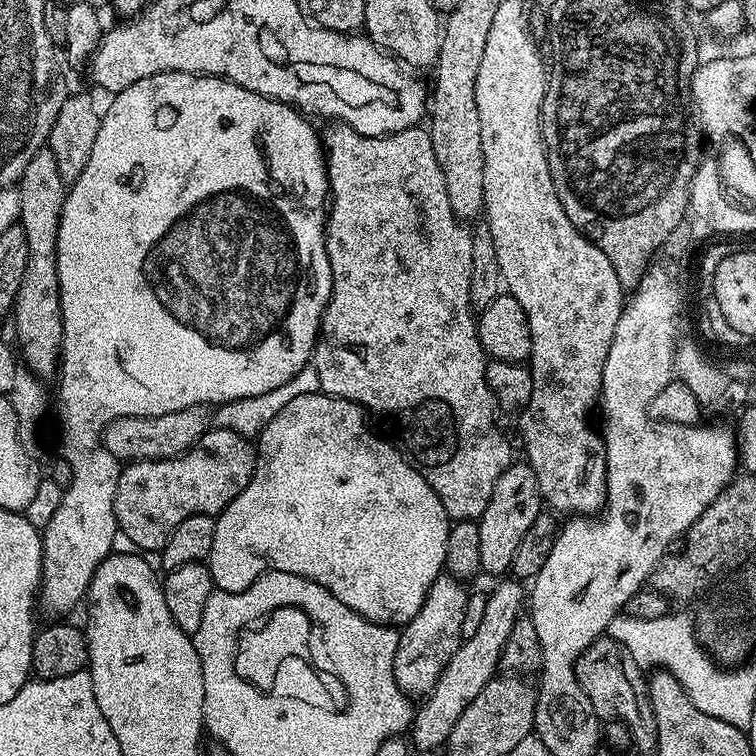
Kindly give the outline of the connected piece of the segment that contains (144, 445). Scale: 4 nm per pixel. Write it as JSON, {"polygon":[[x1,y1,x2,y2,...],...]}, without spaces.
{"polygon":[[195,404,185,410,178,410,170,414,154,416,122,416,117,417,115,422,106,427,103,437,103,447,107,449,113,459,120,459,120,462,135,462,138,460,160,460,180,456,193,447,212,424,212,410,207,404]]}

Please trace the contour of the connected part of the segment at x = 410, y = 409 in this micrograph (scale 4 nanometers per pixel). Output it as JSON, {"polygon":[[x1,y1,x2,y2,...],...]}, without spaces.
{"polygon":[[339,122,329,123,328,129,323,129,322,143,326,149,326,163,328,166,328,191,330,193,330,203,326,208,326,223,324,226,324,245,326,246,326,254,330,260,330,270,332,271,332,293,328,299,328,305,324,311,324,316,320,320,320,335,316,341,316,351,312,353,310,364,316,368,318,372,318,382,320,383,320,391,325,392,327,396,337,396,343,400,354,400,361,408,372,412,376,416,381,416,388,423,388,428,392,431,391,439,395,441,401,452,411,460,412,465,422,474,422,478,426,478,426,482,430,482,430,486,440,495,442,506,446,510,449,521,455,522,458,520,474,520,479,521,480,515,486,510,486,506,490,502,490,494,494,490,494,486,498,482,498,478,502,478,504,471,508,469,509,464,513,463,512,448,508,445,508,440,502,433,496,429,496,420,492,415,497,415,498,409,496,400,492,396,490,386,486,382,486,353,483,346,480,344,479,334,477,332,477,317,474,315,474,309,470,302,470,254,472,253,472,237,473,233,468,232,465,225,454,214,454,210,450,210,450,194,446,194,446,178,442,174,442,170,438,166,438,158,434,158,434,146,432,145,432,133,427,127,417,126,407,128,401,132,392,132,389,136,363,136,358,134,349,126]]}

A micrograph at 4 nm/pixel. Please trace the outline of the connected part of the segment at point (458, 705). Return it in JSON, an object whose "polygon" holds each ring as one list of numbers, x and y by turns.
{"polygon":[[504,578,497,584,500,585,488,592,486,615,478,625,478,631,462,641,460,649,436,679,436,685,423,697,424,705,415,709,410,725,410,744,413,749,421,748,424,752,431,748,443,749,450,738,450,730,454,730,454,722,462,718,462,710,466,710,466,706,470,706,470,702,474,702,475,696,482,691,482,686,486,686,486,682,497,675,506,638,510,638,514,622,518,622,526,608,526,588,519,579]]}

